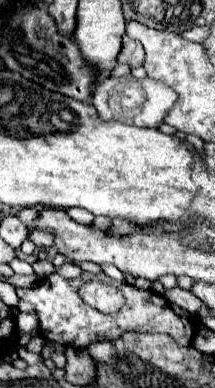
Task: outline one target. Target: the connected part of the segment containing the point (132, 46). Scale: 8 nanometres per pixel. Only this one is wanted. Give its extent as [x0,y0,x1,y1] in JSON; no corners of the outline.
[117,36,145,68]

